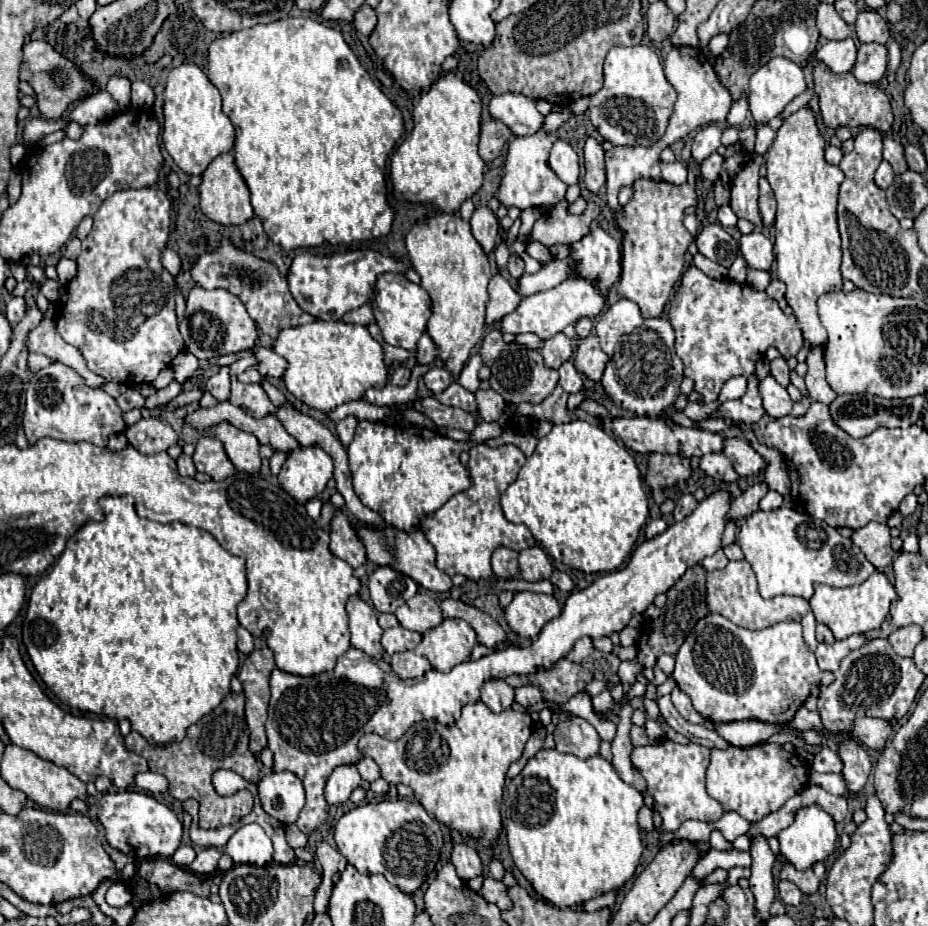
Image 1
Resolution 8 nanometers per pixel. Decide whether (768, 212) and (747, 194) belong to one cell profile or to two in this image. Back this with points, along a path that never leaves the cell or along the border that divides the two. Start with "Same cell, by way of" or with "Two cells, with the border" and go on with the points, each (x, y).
Two cells, with the border (760, 177), (758, 182), (758, 206), (762, 217), (762, 227)

